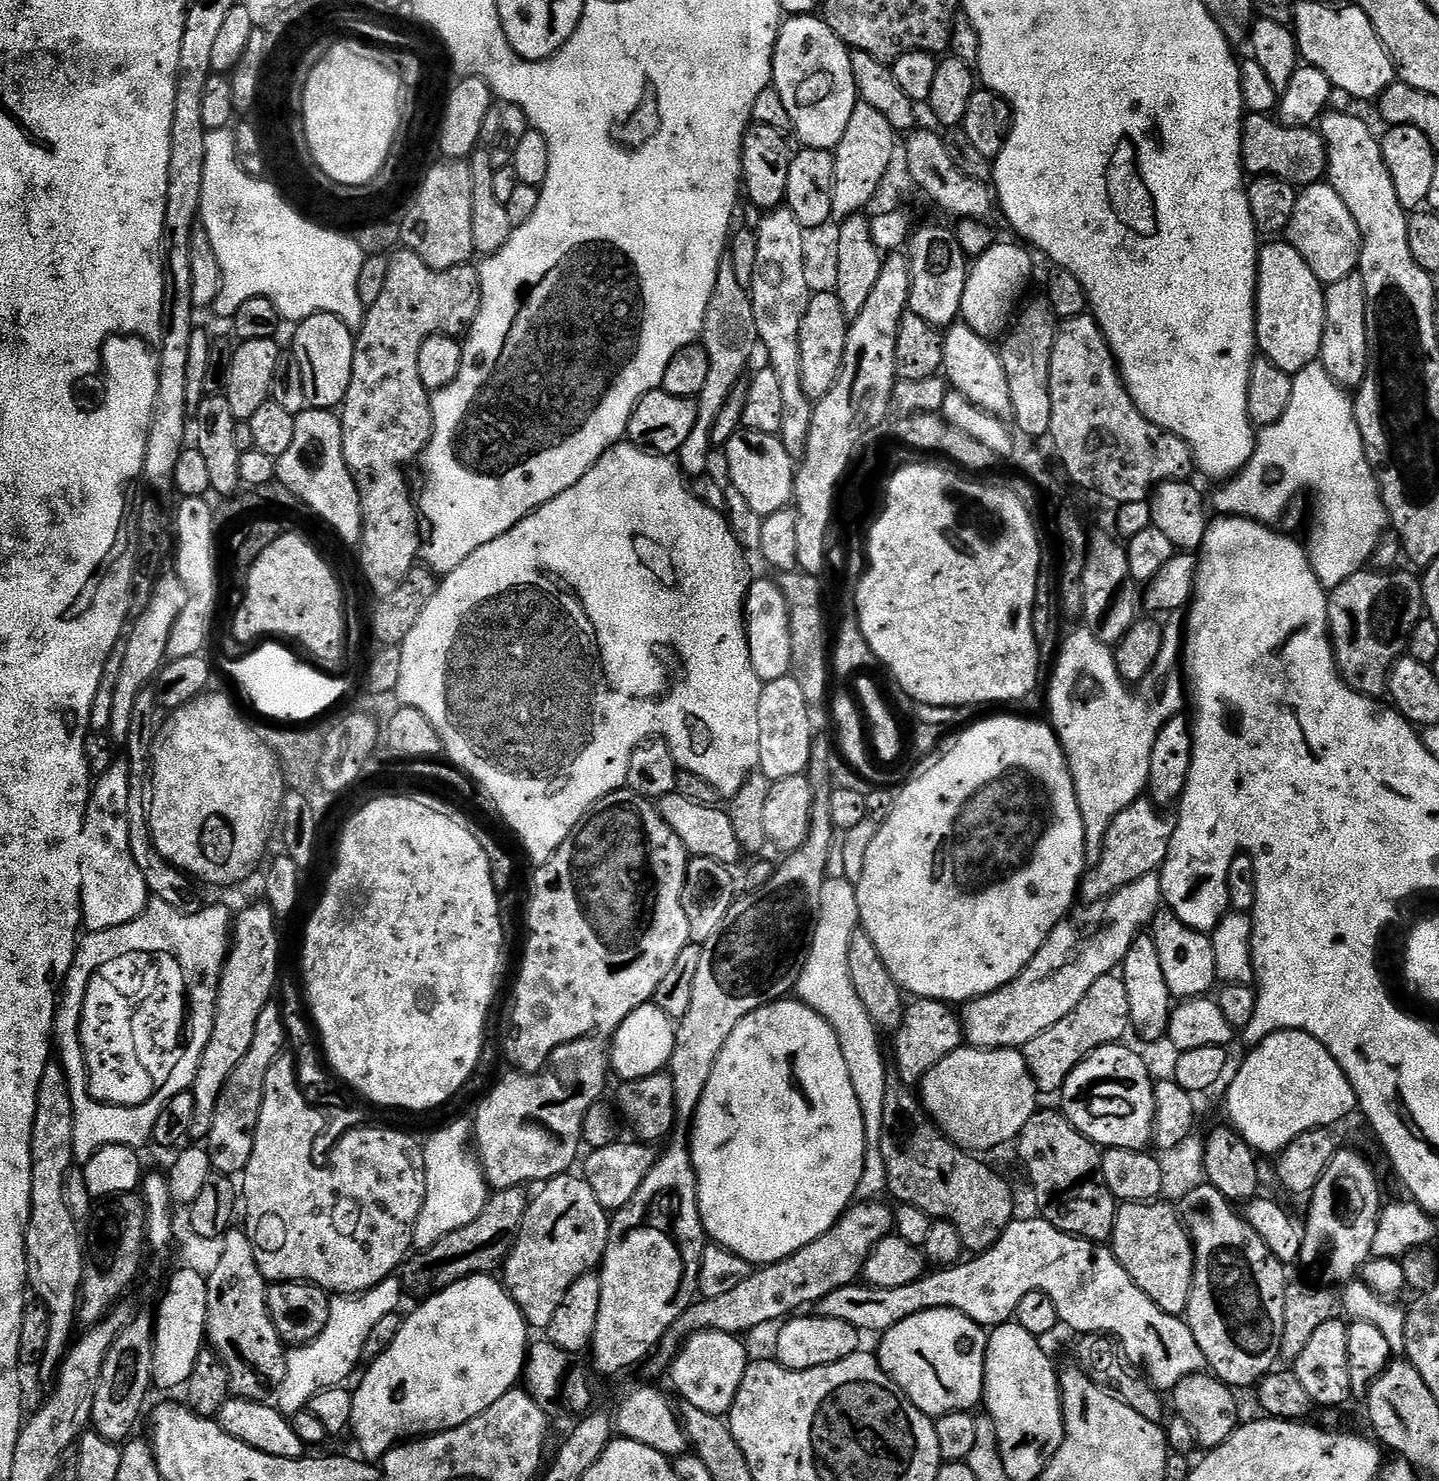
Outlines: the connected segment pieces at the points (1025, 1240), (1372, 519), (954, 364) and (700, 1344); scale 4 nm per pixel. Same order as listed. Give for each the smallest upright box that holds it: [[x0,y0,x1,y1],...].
[[814,1218,1205,1394],[1210,364,1390,590],[942,322,1013,422],[671,1332,750,1417]]

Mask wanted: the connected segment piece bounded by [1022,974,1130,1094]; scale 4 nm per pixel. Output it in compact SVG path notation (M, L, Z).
M1113 974L1098 978L1098 982L1094 982L1094 986L1090 986L1090 990L1086 990L1086 998L1082 998L1082 1002L1078 1002L1078 1006L1074 1006L1074 1010L1070 1010L1070 1014L1066 1014L1066 1018L1062 1018L1062 1022L1054 1022L1054 1026L1050 1026L1050 1030L1038 1034L1038 1038L1031 1040L1022 1049L1026 1058L1026 1066L1036 1083L1037 1093L1059 1093L1060 1088L1066 1082L1066 1078L1070 1078L1070 1072L1074 1070L1074 1066L1078 1066L1078 1062L1082 1062L1090 1054L1094 1054L1094 1050L1098 1050L1107 1044L1123 1041L1124 1035L1129 1035L1129 1020L1129 999L1126 996L1126 986L1121 977Z

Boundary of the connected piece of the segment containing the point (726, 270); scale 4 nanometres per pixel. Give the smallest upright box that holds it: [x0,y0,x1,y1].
[678,254,760,478]

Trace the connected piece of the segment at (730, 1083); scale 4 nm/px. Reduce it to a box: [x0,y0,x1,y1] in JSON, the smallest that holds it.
[690,998,866,1266]

